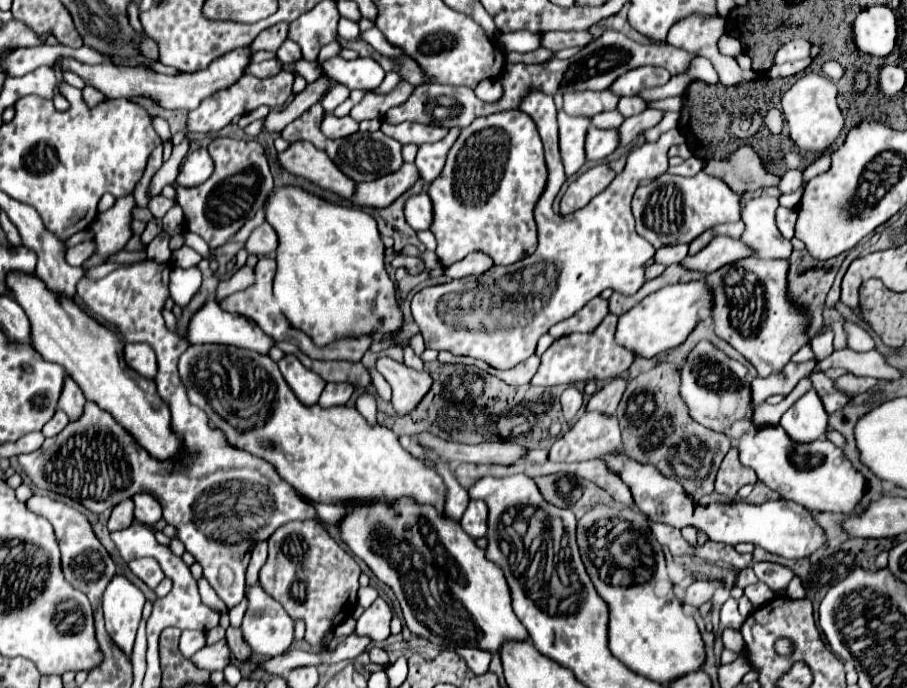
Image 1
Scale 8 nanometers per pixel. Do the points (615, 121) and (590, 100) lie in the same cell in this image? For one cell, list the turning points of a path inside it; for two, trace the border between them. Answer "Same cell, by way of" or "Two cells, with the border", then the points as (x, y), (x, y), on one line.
Two cells, with the border (590, 120), (593, 119), (593, 117), (600, 115), (601, 113), (616, 110)

